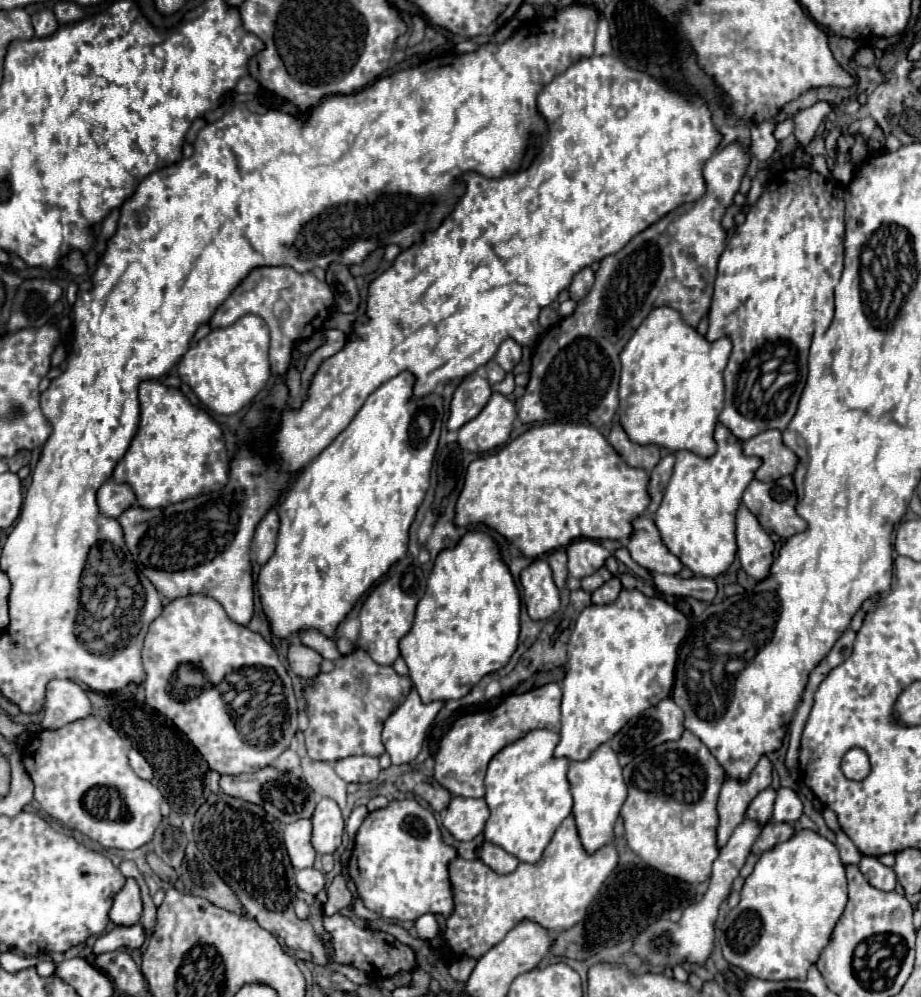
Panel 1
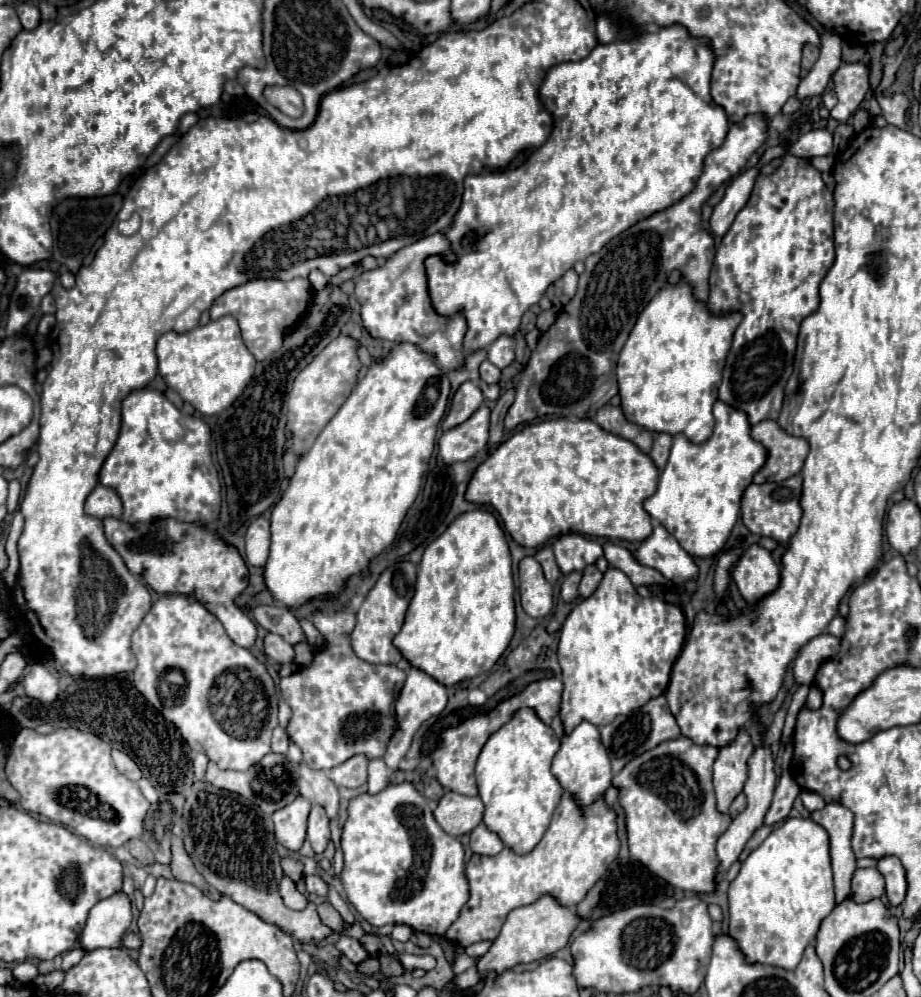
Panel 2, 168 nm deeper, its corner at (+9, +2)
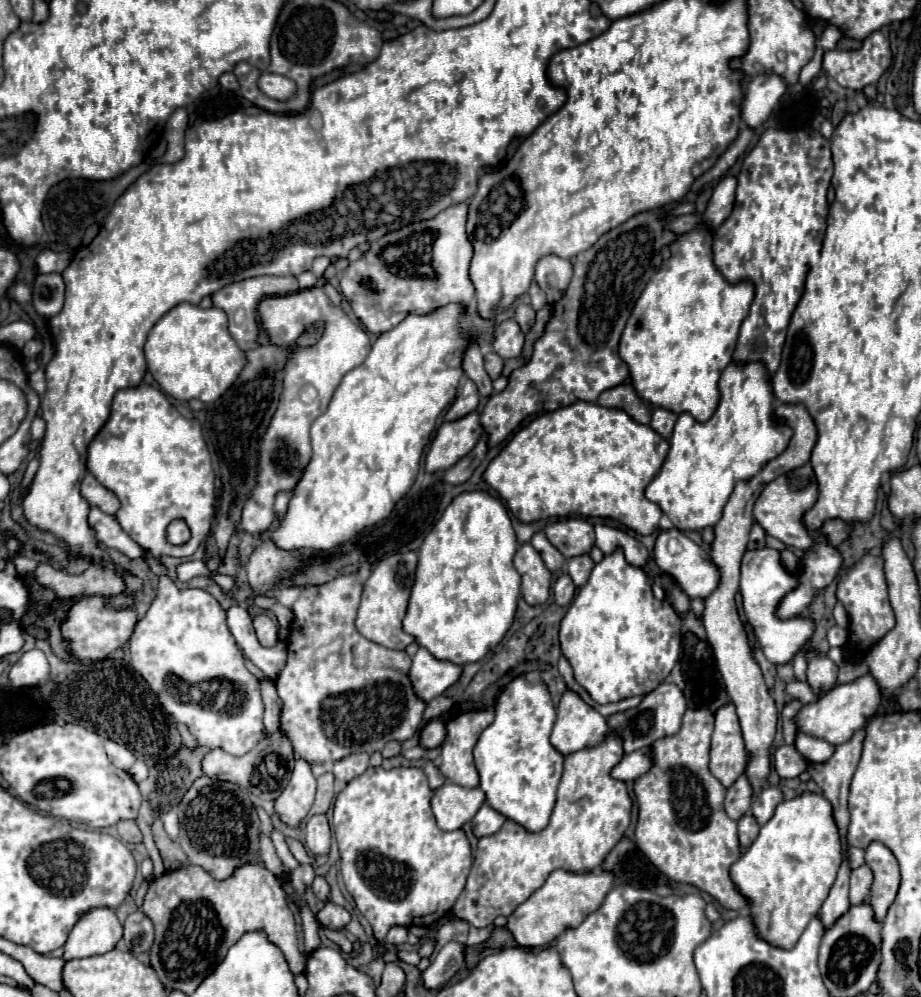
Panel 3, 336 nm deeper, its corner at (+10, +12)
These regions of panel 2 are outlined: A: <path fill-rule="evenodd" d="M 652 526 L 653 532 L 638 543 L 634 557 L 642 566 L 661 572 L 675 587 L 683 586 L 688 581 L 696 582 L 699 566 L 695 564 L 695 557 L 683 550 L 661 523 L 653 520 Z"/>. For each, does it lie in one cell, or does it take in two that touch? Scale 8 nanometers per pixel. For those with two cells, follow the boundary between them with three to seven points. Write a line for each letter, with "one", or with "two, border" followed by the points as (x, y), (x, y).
A: one

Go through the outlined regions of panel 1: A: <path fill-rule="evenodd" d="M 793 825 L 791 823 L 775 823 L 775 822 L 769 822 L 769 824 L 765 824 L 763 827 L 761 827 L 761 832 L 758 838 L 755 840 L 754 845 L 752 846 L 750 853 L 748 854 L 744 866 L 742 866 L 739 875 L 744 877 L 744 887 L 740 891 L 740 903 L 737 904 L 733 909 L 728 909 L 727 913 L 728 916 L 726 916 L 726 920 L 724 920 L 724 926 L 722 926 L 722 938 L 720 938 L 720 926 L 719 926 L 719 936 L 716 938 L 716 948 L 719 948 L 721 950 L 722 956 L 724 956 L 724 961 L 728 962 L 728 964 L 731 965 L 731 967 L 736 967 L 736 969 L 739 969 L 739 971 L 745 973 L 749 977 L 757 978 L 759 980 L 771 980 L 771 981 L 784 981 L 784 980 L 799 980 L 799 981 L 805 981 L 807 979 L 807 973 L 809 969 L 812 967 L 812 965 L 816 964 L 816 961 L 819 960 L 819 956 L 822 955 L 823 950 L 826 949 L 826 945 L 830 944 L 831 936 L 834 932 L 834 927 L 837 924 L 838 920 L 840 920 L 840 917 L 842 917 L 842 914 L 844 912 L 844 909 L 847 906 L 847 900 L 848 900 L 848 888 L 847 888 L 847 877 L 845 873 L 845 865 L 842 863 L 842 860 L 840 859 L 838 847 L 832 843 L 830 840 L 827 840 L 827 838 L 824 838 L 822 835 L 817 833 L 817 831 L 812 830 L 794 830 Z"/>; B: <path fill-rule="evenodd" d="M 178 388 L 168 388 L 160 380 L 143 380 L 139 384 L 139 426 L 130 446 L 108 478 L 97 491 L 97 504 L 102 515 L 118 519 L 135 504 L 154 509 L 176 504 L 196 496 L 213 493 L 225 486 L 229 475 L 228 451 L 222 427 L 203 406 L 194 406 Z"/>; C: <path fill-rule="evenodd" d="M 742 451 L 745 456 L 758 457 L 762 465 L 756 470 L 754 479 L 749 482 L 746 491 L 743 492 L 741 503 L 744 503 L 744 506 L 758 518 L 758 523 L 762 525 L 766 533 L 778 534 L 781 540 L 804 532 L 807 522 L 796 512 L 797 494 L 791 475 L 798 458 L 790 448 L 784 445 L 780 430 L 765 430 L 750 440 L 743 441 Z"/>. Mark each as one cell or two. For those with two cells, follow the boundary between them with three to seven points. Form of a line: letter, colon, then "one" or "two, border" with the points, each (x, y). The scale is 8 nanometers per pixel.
A: two, border (796, 832), (786, 841), (782, 841), (765, 851), (757, 859), (745, 879)
B: two, border (111, 478), (119, 482), (125, 482), (133, 490), (136, 503)
C: two, border (790, 475), (781, 475), (767, 482), (755, 477)

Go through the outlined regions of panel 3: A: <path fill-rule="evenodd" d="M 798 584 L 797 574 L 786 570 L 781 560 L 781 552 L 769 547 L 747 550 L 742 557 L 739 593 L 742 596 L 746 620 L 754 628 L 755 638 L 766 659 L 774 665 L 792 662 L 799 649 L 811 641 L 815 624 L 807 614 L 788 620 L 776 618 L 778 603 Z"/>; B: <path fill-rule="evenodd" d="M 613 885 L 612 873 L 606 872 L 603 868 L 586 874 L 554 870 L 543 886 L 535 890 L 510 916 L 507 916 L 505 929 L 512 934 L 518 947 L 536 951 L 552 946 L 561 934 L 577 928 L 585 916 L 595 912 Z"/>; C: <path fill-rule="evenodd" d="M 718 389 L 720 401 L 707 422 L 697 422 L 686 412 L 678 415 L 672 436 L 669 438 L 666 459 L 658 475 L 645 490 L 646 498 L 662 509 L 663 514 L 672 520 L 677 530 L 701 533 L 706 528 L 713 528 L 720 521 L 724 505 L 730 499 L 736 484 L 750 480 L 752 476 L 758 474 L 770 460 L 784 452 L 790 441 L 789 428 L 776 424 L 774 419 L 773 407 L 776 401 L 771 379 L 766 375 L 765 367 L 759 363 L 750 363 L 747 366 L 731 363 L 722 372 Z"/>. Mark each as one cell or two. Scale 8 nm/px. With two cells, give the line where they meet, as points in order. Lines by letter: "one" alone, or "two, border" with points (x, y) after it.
A: one
B: one
C: one

